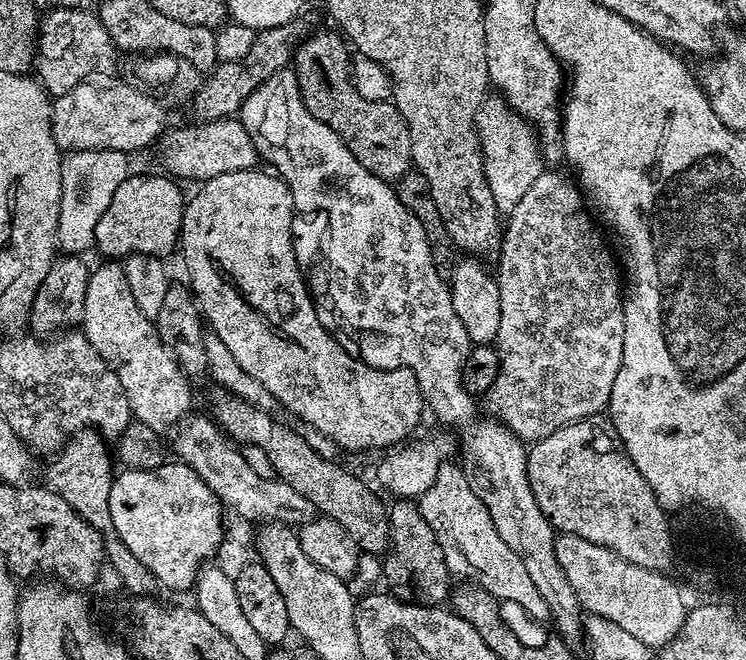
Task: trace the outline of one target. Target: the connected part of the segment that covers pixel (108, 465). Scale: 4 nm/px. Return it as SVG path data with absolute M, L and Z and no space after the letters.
M85 430L72 438L67 450L59 453L60 461L57 462L56 468L45 467L42 472L43 487L65 498L81 518L98 530L103 538L104 547L108 545L108 536L118 536L109 508L110 490L114 479L114 471L112 472L114 460L109 447L108 450L106 447L108 446L105 441L95 431Z

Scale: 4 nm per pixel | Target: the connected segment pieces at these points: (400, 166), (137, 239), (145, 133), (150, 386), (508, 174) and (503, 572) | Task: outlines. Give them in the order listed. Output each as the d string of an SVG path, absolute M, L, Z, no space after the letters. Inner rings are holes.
M331 31L305 35L294 53L294 71L302 102L314 118L326 122L326 126L342 138L350 154L354 154L370 174L395 182L413 167L406 118L402 118L395 104L386 100L367 100L358 94L351 82L353 57L348 56L349 45L339 31Z
M159 174L160 176L136 176L129 175L126 182L122 182L122 186L118 186L118 190L114 190L107 197L108 205L102 214L102 218L98 218L98 226L96 227L96 243L95 251L100 251L104 258L127 258L130 256L151 256L153 258L163 257L163 252L168 252L173 247L177 247L180 239L180 227L182 226L182 218L184 217L184 205L186 196L180 193L181 185L177 183L173 177L167 174Z
M85 82L52 100L52 133L57 146L69 153L105 148L135 154L156 139L157 143L165 131L165 105L156 96L123 82L104 83L108 82Z
M100 263L104 264L91 269L86 286L82 321L84 337L98 354L102 354L114 374L118 374L118 382L122 382L122 390L126 390L133 417L150 426L150 430L167 433L167 428L175 429L193 411L189 379L158 338L155 323L138 310L138 302L134 302L134 294L130 294L130 285L126 283L123 263Z
M489 95L480 107L478 131L486 182L490 186L490 194L494 194L497 209L504 214L512 212L514 206L522 202L526 190L534 186L534 178L538 178L542 171L536 140L527 127L529 125L511 111L499 95Z
M441 463L430 490L419 496L418 505L434 537L440 541L440 548L453 577L473 576L476 579L473 581L495 600L505 605L517 604L536 620L549 619L546 602L542 594L538 594L538 586L530 582L530 574L526 574L522 558L518 558L518 554L514 554L514 550L502 542L498 530L494 530L494 518L490 518L490 510L486 510L486 506L482 506L482 498L470 490L466 472L459 463ZM448 540L456 541L451 544Z

